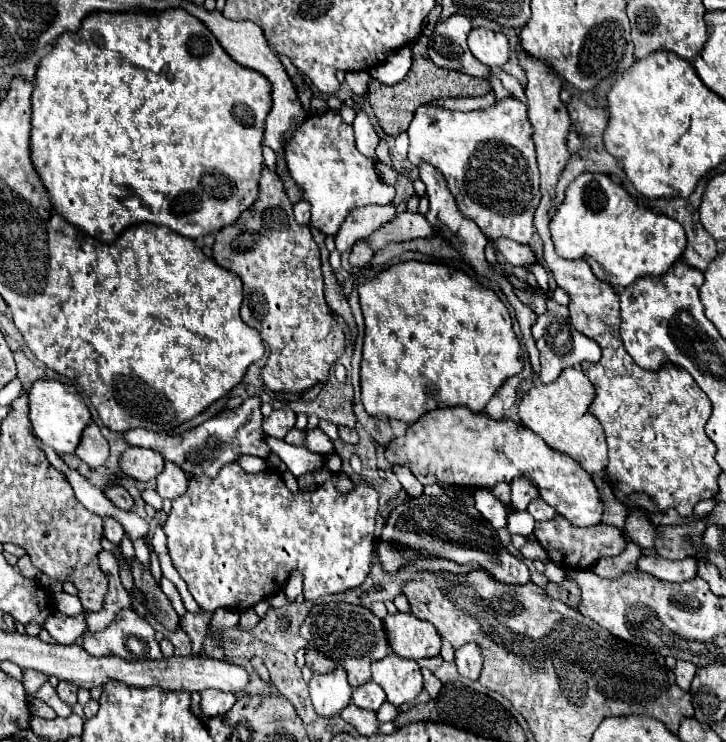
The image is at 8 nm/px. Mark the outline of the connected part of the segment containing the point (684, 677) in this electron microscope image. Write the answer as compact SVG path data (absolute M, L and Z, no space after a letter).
M679 660L677 666L675 666L677 684L679 684L683 690L689 690L695 672L697 672L697 666L695 666L695 664L691 664L691 662L681 662L681 660Z

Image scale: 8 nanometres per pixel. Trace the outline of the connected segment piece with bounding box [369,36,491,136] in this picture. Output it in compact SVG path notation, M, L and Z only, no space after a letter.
M421 36L413 42L413 64L407 72L407 76L393 86L379 84L377 80L371 78L369 82L369 104L379 120L379 126L385 130L389 136L399 136L409 128L409 122L413 118L415 108L425 102L433 102L439 98L459 98L459 96L485 96L491 92L491 86L485 80L455 72L455 70L445 70L445 68L435 68L427 54L427 38Z

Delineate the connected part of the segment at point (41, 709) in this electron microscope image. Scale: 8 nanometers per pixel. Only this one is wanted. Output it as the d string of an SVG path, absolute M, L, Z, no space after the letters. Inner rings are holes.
M29 696L29 710L31 710L33 714L41 716L41 718L55 718L55 716L57 716L45 702L41 702L41 700L35 698L35 696Z

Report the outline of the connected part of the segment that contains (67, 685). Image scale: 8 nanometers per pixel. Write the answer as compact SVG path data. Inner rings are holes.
M59 682L59 686L57 686L57 692L59 692L59 698L65 702L65 704L69 704L69 706L73 706L75 702L77 702L77 686L75 684L71 684L71 682Z

